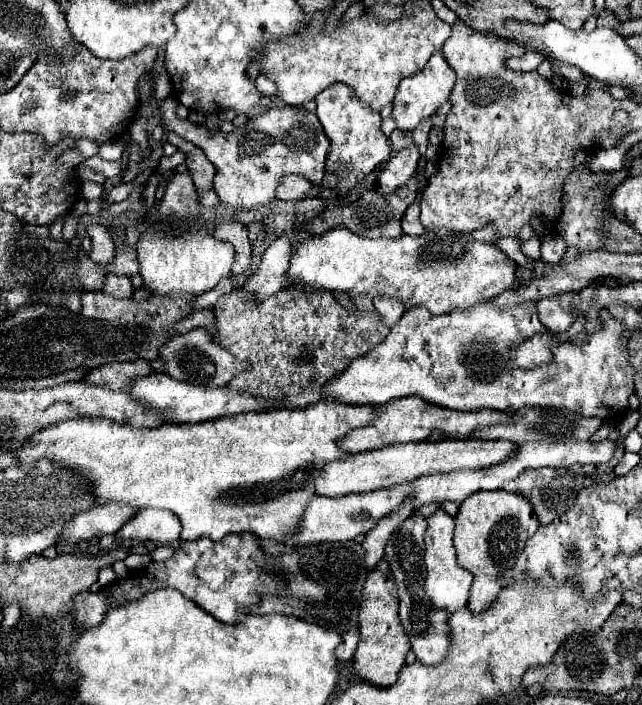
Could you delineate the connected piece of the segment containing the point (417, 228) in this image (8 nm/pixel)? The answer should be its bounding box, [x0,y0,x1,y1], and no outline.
[402,199,426,236]

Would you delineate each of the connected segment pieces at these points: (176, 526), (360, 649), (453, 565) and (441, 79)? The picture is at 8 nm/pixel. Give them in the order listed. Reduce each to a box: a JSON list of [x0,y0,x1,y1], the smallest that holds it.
[[116,509,182,545],[354,559,410,687],[424,509,472,615],[392,53,456,131]]

